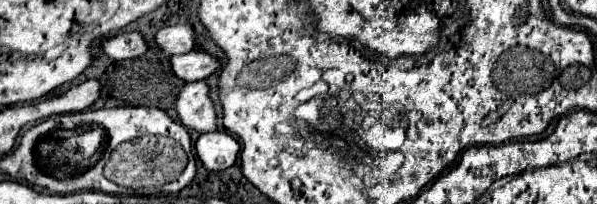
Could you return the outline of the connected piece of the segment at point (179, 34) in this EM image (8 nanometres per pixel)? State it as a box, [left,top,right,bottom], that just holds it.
[155,23,195,55]

